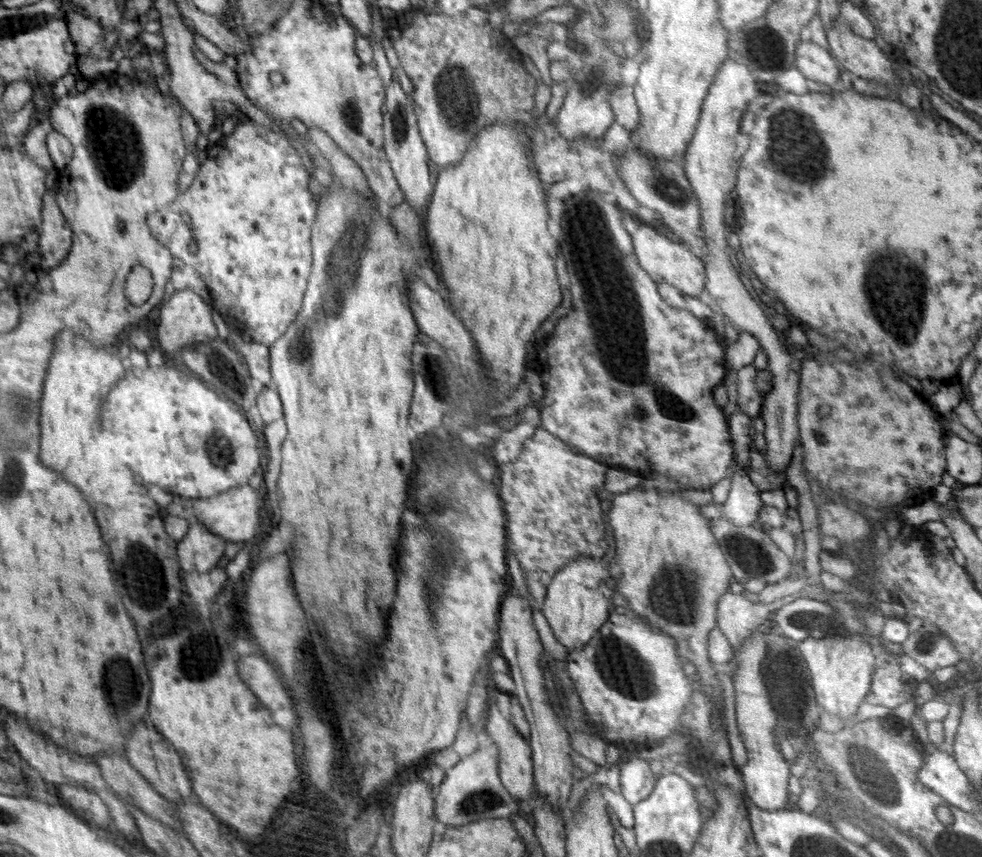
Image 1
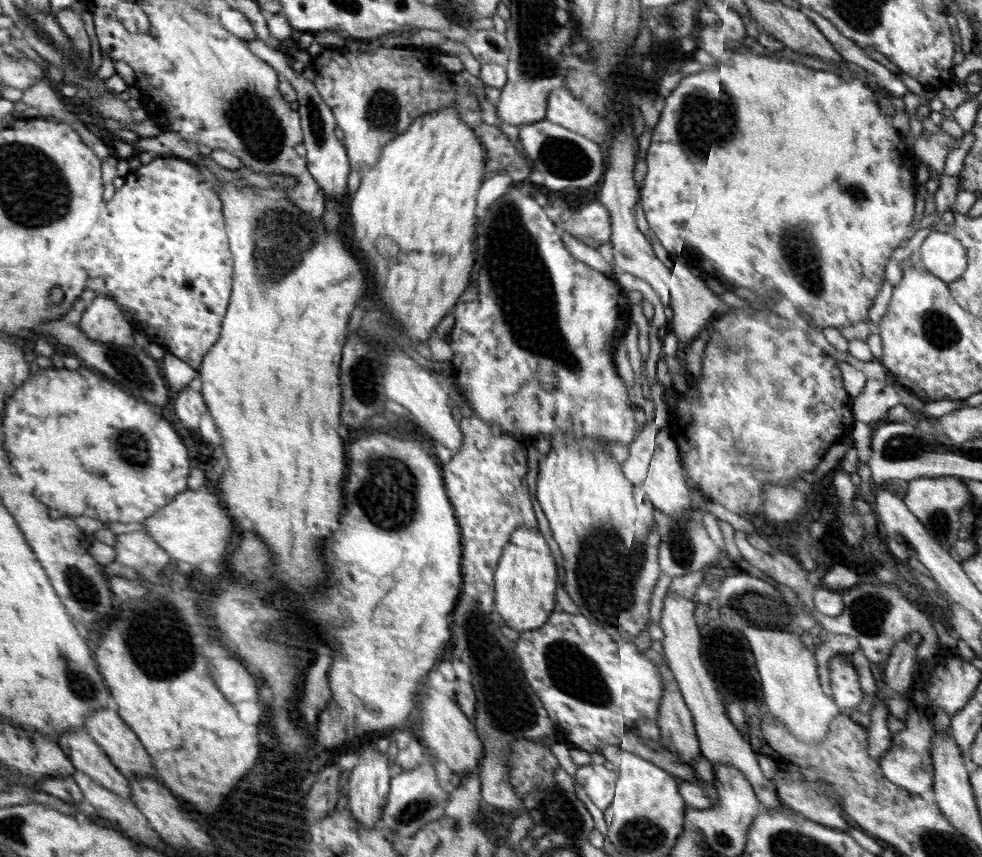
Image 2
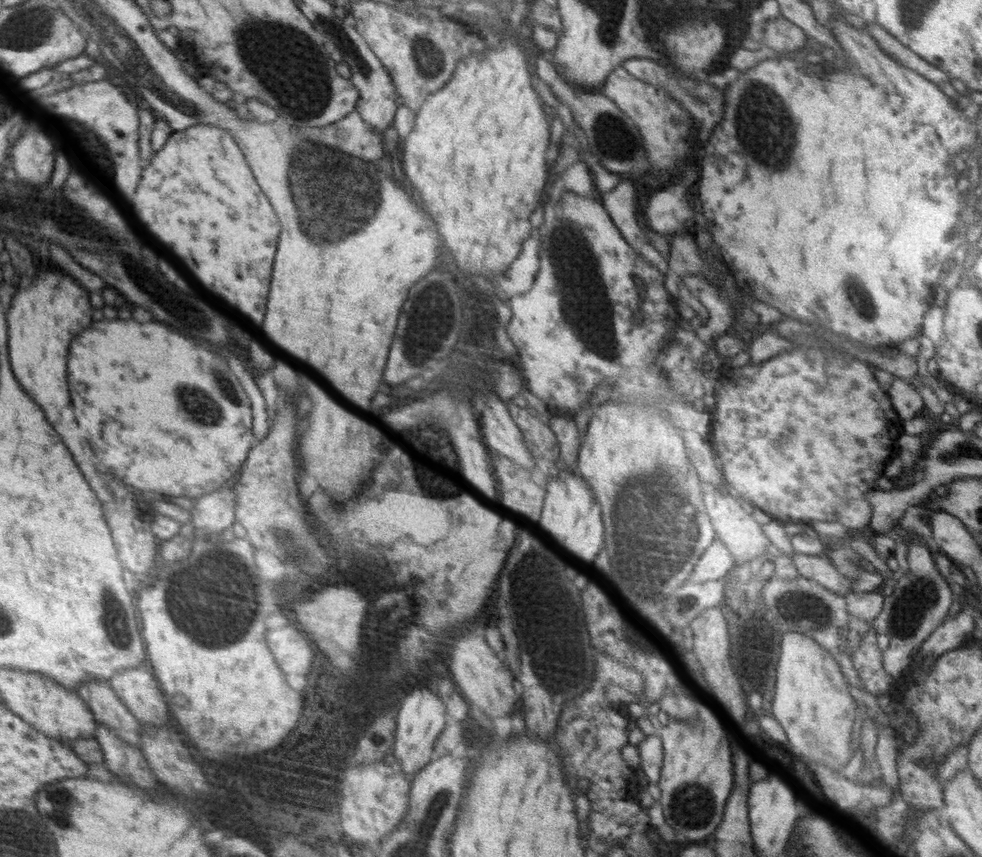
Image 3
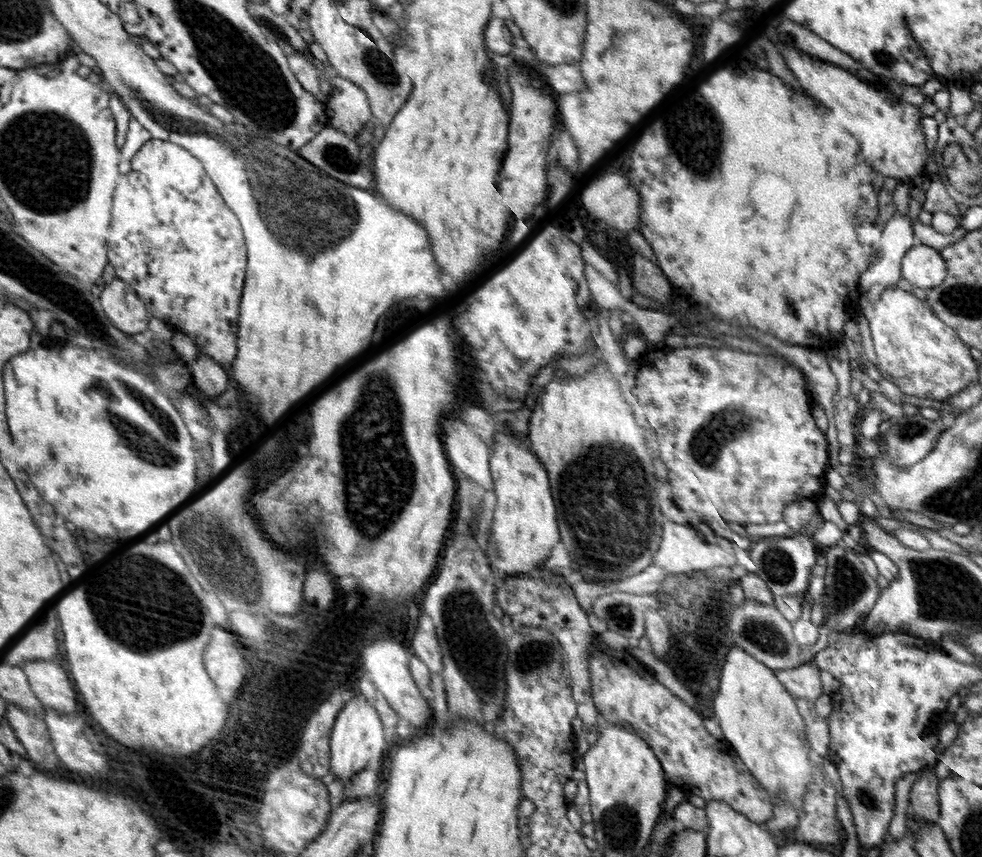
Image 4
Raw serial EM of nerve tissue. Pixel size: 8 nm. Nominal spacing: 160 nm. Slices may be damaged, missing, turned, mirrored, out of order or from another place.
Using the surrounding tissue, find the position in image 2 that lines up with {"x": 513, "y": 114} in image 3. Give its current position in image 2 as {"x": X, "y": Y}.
{"x": 467, "y": 143}

